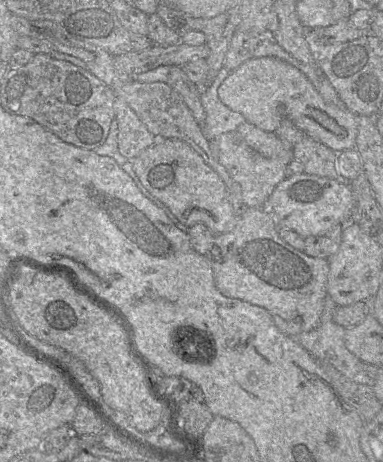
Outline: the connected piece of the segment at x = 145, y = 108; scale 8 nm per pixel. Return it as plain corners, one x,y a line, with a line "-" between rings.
132,80
120,87
112,87
112,89
114,95
122,98
128,104
152,134
155,136
161,135
164,138
182,140
189,144
203,158
204,162
220,176
227,188
235,215
242,215
247,207
242,201
240,186
231,178
225,167
213,156
210,141
203,135
201,125
194,119
181,96
168,83
140,83

